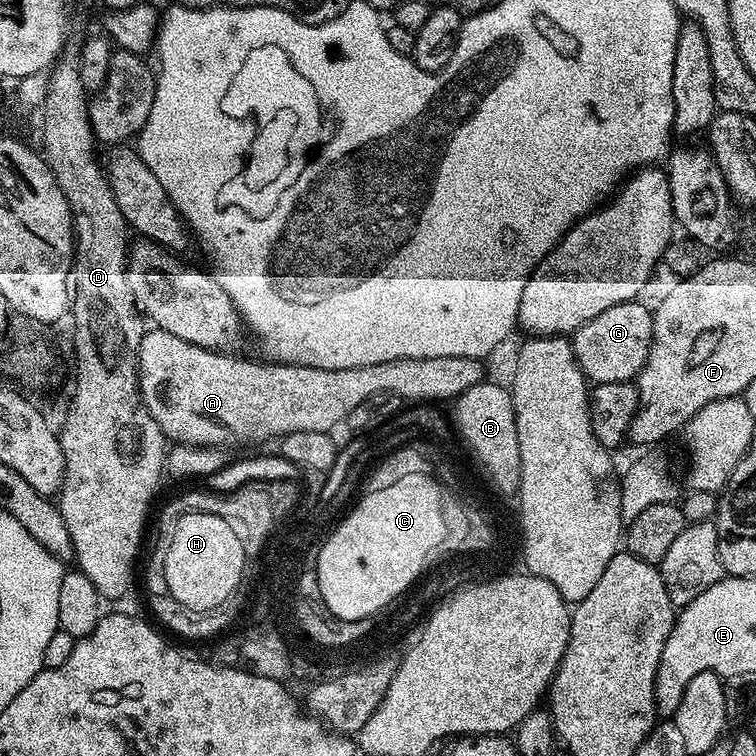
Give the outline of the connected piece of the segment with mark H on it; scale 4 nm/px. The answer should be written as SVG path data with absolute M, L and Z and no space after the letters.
M223 515L215 522L212 516L190 516L167 539L168 549L164 553L168 595L182 602L182 606L195 612L219 610L235 594L236 587L241 587L239 562L244 548L240 534Z

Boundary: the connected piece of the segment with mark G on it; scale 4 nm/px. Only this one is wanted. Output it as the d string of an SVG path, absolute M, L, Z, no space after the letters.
M639 299L627 300L610 310L602 310L598 318L590 318L570 339L576 365L593 385L606 382L632 382L640 375L652 345L653 309L640 304Z

